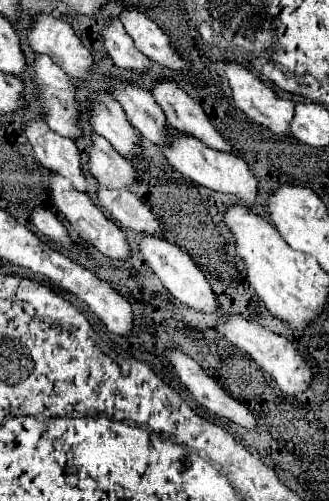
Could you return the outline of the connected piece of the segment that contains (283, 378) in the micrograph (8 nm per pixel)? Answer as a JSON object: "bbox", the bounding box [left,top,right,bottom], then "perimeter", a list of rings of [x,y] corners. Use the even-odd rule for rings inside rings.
{"bbox":[217,316,313,394],"perimeter":[[[229,316],[229,318],[223,318],[217,326],[217,332],[221,336],[225,336],[233,346],[239,346],[243,352],[247,352],[251,358],[255,358],[255,362],[265,370],[269,372],[277,386],[285,392],[285,394],[301,394],[309,388],[313,376],[311,376],[311,368],[307,366],[307,362],[303,360],[303,356],[299,354],[297,346],[293,342],[289,342],[287,338],[279,336],[279,334],[273,334],[271,330],[263,328],[261,324],[257,322],[249,322],[241,316]]]}

